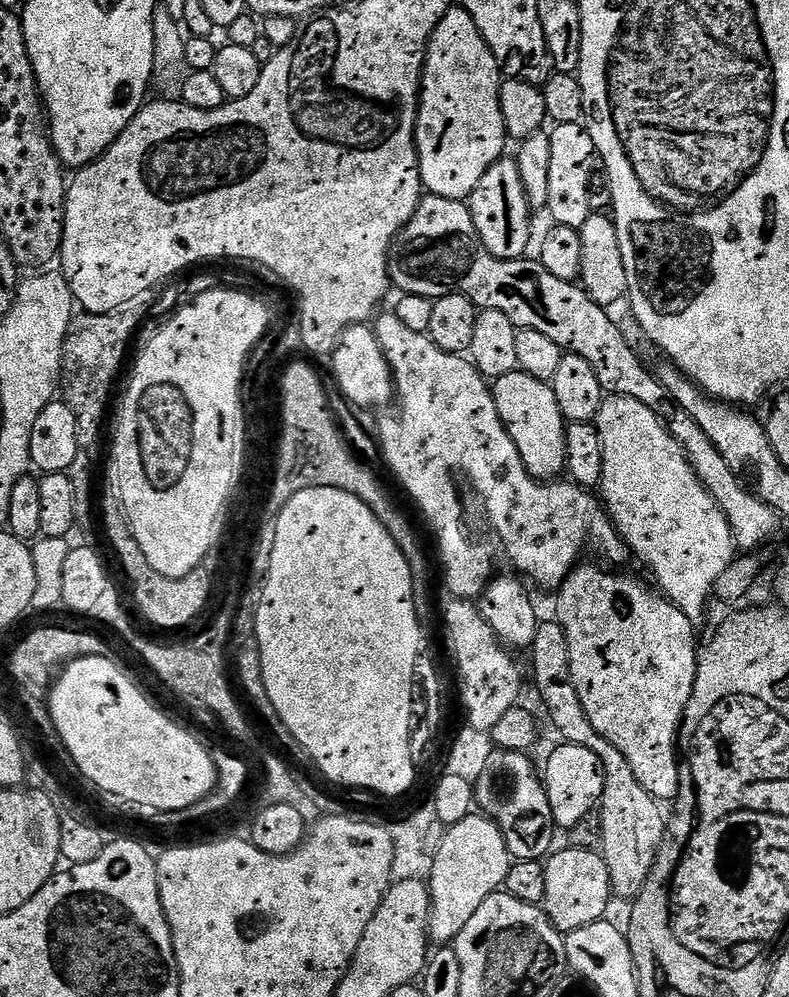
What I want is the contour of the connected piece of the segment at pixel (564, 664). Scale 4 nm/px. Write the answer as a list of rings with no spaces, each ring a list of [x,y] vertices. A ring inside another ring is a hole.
[[[555,622],[537,623],[530,655],[536,692],[548,711],[549,722],[560,735],[559,739],[565,744],[586,746],[586,750],[594,750],[594,754],[598,754],[598,762],[604,771],[604,793],[598,805],[600,840],[604,843],[602,855],[610,870],[613,893],[617,897],[634,898],[642,890],[656,861],[656,852],[664,841],[666,816],[660,813],[658,801],[642,790],[642,782],[634,778],[634,770],[630,770],[630,762],[622,758],[622,750],[618,750],[618,746],[610,746],[610,742],[594,730],[586,710],[582,710],[582,702],[570,674],[570,650],[566,646],[562,626]]]

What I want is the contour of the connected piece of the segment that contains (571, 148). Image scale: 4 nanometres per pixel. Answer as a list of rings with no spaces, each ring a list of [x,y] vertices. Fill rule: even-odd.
[[[558,124],[550,132],[550,198],[547,215],[552,215],[553,225],[561,224],[579,230],[586,218],[593,215],[590,194],[593,191],[592,163],[597,163],[594,138],[587,127],[579,124]]]

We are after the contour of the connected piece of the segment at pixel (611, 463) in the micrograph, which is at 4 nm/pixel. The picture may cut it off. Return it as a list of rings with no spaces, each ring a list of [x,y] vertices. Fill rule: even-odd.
[[[608,396],[594,423],[602,438],[602,478],[598,492],[608,519],[616,527],[617,534],[623,538],[629,553],[635,559],[637,556],[652,571],[659,591],[674,606],[678,606],[682,614],[686,614],[686,618],[694,622],[703,621],[718,578],[722,578],[738,552],[730,522],[720,509],[720,503],[696,477],[680,443],[668,433],[664,421],[650,406],[634,398]]]

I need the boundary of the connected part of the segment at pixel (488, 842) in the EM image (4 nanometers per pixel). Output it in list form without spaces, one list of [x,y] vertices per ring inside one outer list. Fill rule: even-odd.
[[[483,814],[462,818],[462,822],[447,829],[438,854],[431,857],[432,873],[426,876],[428,893],[432,899],[428,939],[433,945],[448,946],[462,934],[462,926],[474,918],[478,906],[495,892],[501,891],[506,874],[514,863],[510,850],[495,822]]]

